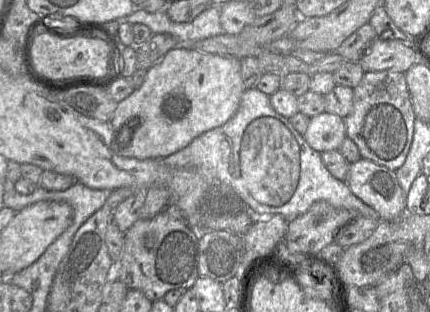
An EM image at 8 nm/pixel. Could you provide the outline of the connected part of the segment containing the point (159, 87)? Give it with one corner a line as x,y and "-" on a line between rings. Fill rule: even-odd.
178,47
147,70
143,84
119,102
110,121
114,138
119,144
117,154
125,158
163,159
188,146
195,138
224,125
237,112
245,87
241,77
240,59
205,53
190,47

